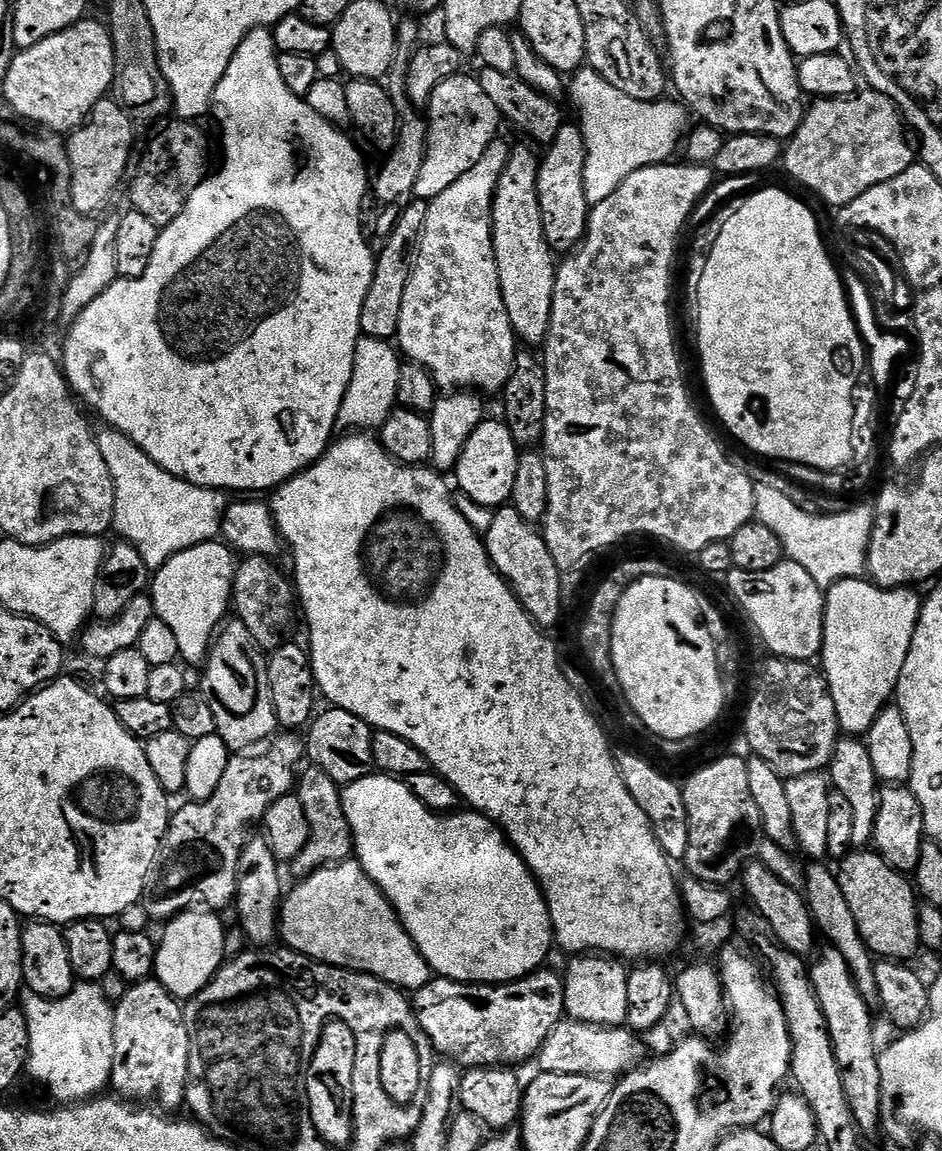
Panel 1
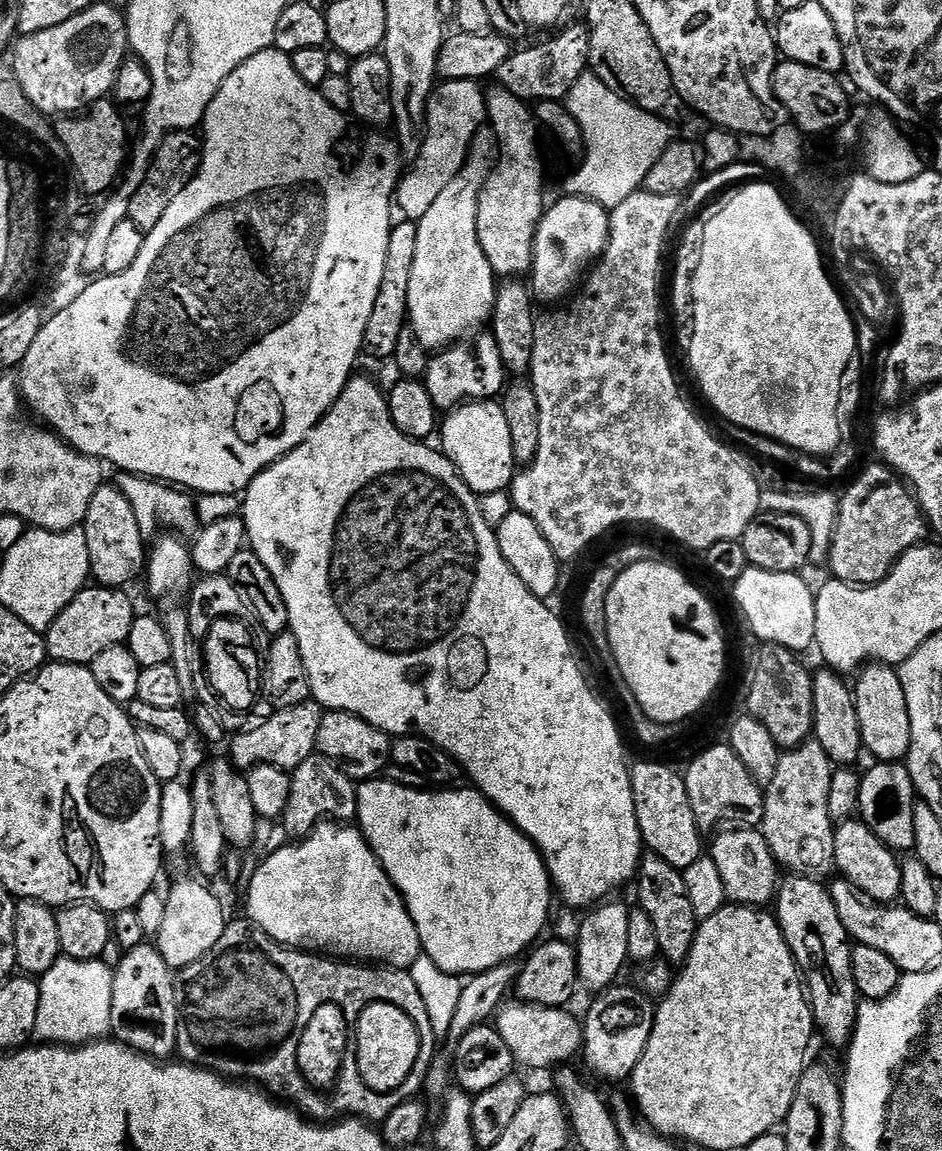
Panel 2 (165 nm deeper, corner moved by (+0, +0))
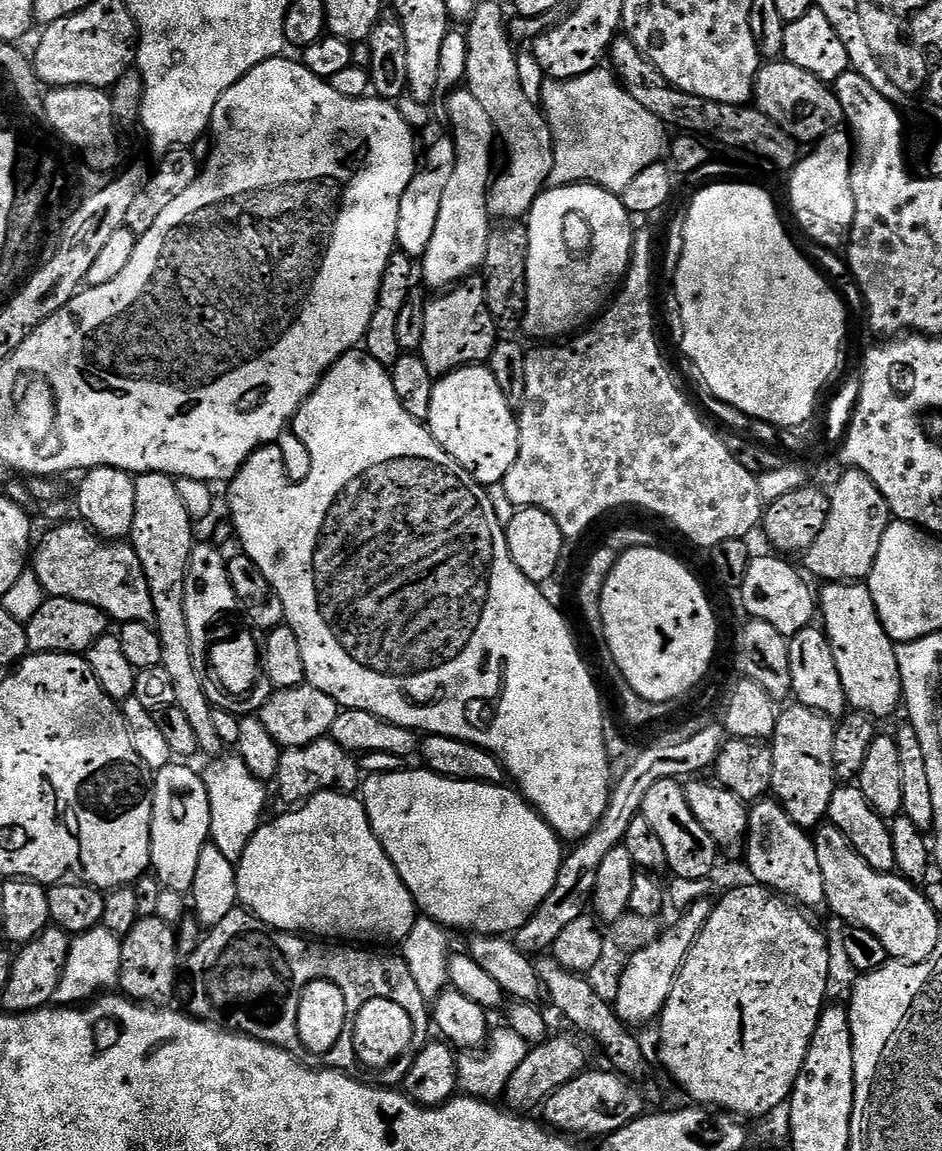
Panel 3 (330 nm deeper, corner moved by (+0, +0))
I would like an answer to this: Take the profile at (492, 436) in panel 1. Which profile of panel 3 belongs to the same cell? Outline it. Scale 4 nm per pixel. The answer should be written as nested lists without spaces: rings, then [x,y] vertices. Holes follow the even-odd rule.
[[[473,366],[471,368],[459,368],[450,374],[439,377],[433,383],[432,397],[430,398],[430,414],[426,421],[426,427],[436,439],[436,444],[454,458],[479,484],[499,484],[504,481],[510,466],[518,458],[518,438],[520,426],[517,413],[508,403],[506,394],[498,386],[488,366]]]

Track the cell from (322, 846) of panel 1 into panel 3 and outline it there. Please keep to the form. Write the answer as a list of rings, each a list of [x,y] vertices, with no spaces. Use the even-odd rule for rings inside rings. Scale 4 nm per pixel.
[[[330,738],[310,742],[310,746],[283,749],[280,753],[278,774],[274,781],[274,787],[280,791],[281,798],[288,803],[288,806],[299,806],[310,797],[323,792],[352,794],[361,787],[361,784],[359,759],[353,753],[342,750],[342,746],[338,746],[338,742]]]

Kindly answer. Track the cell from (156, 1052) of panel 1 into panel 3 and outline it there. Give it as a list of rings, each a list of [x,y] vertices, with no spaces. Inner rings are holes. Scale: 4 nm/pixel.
[[[156,916],[140,918],[133,929],[122,937],[119,991],[145,1006],[163,1005],[160,1003],[175,988],[177,991],[178,965],[181,960],[177,929],[171,924],[162,922]]]

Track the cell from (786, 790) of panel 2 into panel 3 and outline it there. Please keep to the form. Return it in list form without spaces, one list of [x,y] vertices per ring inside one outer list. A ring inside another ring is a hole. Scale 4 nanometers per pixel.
[[[793,703],[791,707],[777,715],[776,733],[770,741],[774,758],[771,795],[780,801],[796,825],[812,830],[827,817],[830,798],[838,787],[834,770],[837,721],[798,703]]]

